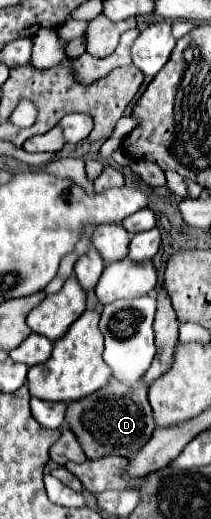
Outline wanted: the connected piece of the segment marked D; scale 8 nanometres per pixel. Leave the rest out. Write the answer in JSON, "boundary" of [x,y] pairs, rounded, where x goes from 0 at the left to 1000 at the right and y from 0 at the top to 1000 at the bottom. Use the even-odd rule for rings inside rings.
{"boundary":[[[531,730],[502,746],[464,750],[427,765],[332,776],[313,815],[360,834],[417,884],[464,884],[502,877],[626,881],[711,846],[739,823],[720,807],[720,788],[692,769],[692,746],[664,742],[616,750],[550,730]]]}

